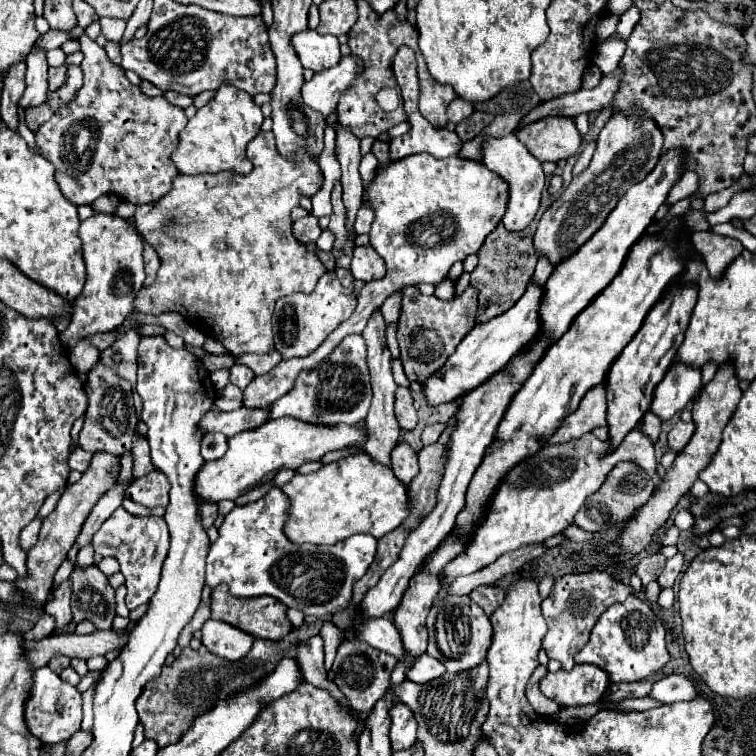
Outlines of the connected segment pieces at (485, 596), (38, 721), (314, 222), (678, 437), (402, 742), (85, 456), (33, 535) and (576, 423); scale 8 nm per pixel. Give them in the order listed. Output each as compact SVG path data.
M484 585L484 587L476 587L470 593L470 599L474 603L478 603L488 615L492 615L492 611L496 609L496 605L500 605L500 601L504 601L504 589L498 585Z
M50 667L36 669L36 675L32 675L32 687L28 691L28 703L24 707L24 719L32 735L42 743L58 743L70 739L82 723L82 699L78 689L62 681L60 675Z
M310 213L310 215L294 221L294 231L292 231L292 233L294 233L294 237L298 239L298 243L308 245L308 243L312 243L312 241L318 239L318 235L322 233L322 229L320 229L320 225L318 225L318 219Z
M678 421L672 431L668 433L668 445L672 451L682 451L682 447L686 447L686 443L690 441L694 433L694 423L684 423L684 421Z
M396 701L388 713L390 713L388 737L390 737L392 749L400 751L400 749L412 747L416 743L416 719L412 711L404 703Z
M80 447L70 455L70 459L68 459L68 465L70 465L70 469L76 469L76 471L80 471L80 473L84 473L86 469L88 469L88 465L90 465L90 459L92 459L92 453L88 453L88 451L82 451Z
M36 517L29 525L26 526L26 529L22 531L20 535L20 545L24 551L28 551L28 547L32 547L38 539L40 528L42 525L42 517Z
M596 385L592 387L592 391L584 395L580 407L572 415L568 415L568 419L564 419L564 423L556 429L556 435L548 439L548 445L582 437L594 427L604 427L604 425L606 425L606 387Z

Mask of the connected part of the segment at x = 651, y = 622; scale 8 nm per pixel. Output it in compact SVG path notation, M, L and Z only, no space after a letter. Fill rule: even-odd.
M630 595L624 603L610 605L598 623L594 625L588 643L584 649L576 653L576 663L590 663L600 669L604 669L610 677L612 683L620 681L642 681L648 675L656 673L662 669L670 655L666 651L666 641L664 641L664 627L652 613L650 605L634 595Z

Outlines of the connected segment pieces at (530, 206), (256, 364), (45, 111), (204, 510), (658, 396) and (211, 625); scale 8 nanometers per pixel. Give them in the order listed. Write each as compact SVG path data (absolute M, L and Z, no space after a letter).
M484 135L484 139L482 139L482 163L488 169L492 169L494 173L498 173L510 187L508 211L502 219L504 227L508 231L524 231L540 207L540 193L542 193L544 181L546 181L546 175L542 171L542 163L528 153L528 149L516 139L516 135L506 135L506 137Z
M268 351L264 355L242 355L242 357L238 357L238 361L248 365L256 375L264 375L270 369L274 369L282 359L276 351Z
M40 105L40 107L30 109L30 111L26 113L24 121L26 121L26 125L30 127L30 131L36 131L36 129L38 129L44 121L48 121L52 115L54 115L54 113L48 109L48 105Z
M202 503L202 505L200 505L200 517L202 517L204 529L208 529L208 527L216 521L216 517L218 517L216 503Z
M686 365L670 367L654 391L650 411L662 421L672 419L700 391L700 385L702 381L698 369Z
M210 619L202 627L202 645L226 661L242 659L250 651L252 641L252 635L228 627L228 623L216 623Z

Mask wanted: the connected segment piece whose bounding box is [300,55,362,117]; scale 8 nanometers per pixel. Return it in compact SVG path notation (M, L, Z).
M348 55L336 67L318 71L310 81L304 83L300 95L308 107L322 111L322 115L328 117L336 111L340 95L350 87L360 71L362 63L356 57Z

